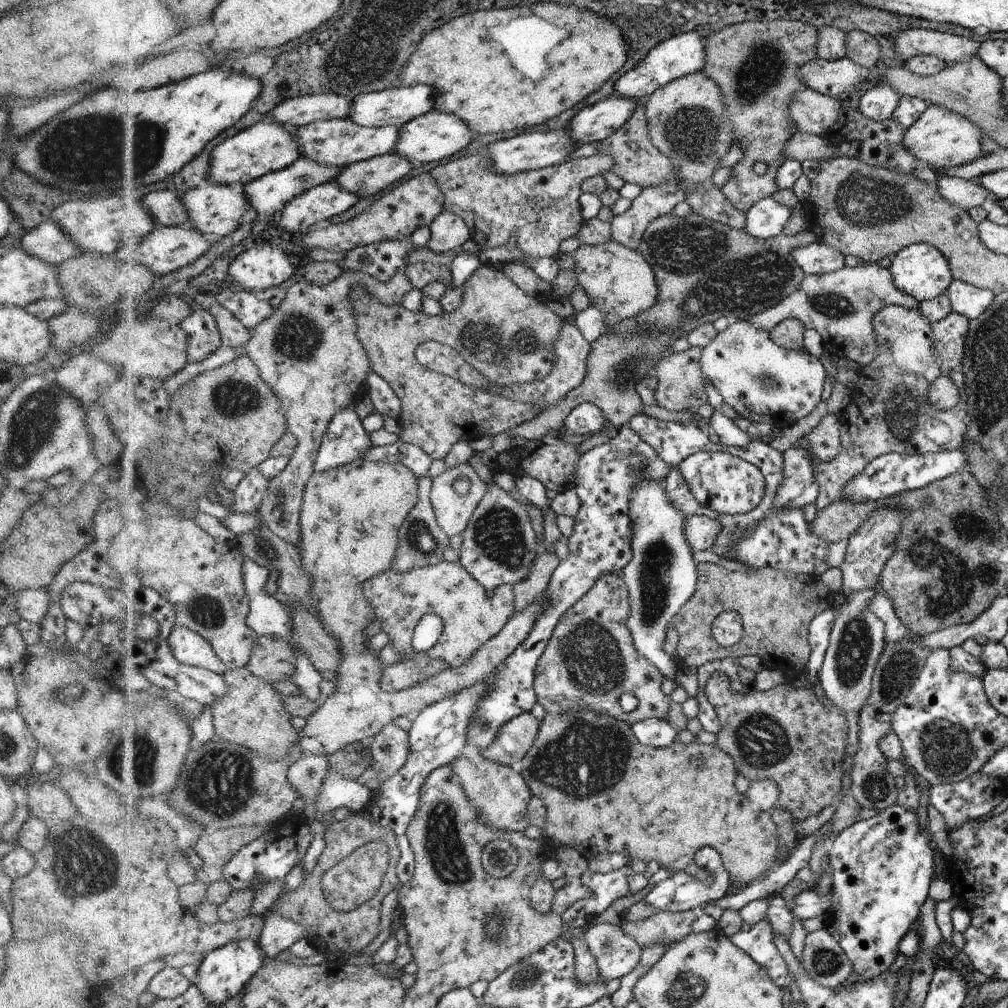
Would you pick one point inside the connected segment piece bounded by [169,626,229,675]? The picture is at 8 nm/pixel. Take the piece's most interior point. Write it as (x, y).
(190, 647)

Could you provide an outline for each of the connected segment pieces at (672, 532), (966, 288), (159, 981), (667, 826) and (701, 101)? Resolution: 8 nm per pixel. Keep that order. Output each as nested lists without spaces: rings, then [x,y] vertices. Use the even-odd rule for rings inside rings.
[[[642,479],[634,486],[629,502],[629,517],[631,518],[631,527],[633,528],[633,537],[631,545],[633,546],[632,560],[624,568],[624,580],[630,589],[630,600],[632,615],[628,620],[628,626],[631,629],[636,648],[641,655],[644,655],[649,661],[652,661],[656,668],[663,673],[664,678],[674,680],[678,668],[674,656],[668,655],[664,651],[664,636],[666,630],[671,624],[671,620],[678,614],[683,604],[690,600],[695,594],[695,588],[698,586],[698,566],[692,558],[694,552],[685,536],[683,535],[685,517],[681,511],[669,501],[664,494],[665,482],[655,483],[649,479]]]
[[[956,278],[951,282],[948,293],[953,310],[968,317],[969,320],[978,318],[996,296],[990,289],[981,289]]]
[[[164,967],[155,975],[149,986],[149,997],[178,998],[190,990],[194,982],[186,978],[179,968]]]
[[[581,709],[580,711],[568,711],[564,715],[546,713],[544,721],[539,724],[539,734],[534,746],[527,752],[526,758],[522,760],[519,766],[521,768],[521,775],[527,781],[527,785],[531,789],[533,796],[538,797],[544,802],[547,820],[543,830],[544,837],[552,838],[554,842],[560,842],[562,845],[577,848],[585,855],[618,853],[625,857],[631,857],[632,859],[643,860],[646,864],[656,861],[661,867],[668,868],[671,875],[685,872],[701,883],[708,885],[712,882],[712,877],[709,877],[705,870],[696,866],[694,863],[694,854],[703,846],[712,846],[720,854],[723,865],[728,871],[729,884],[731,885],[729,889],[736,886],[738,891],[745,889],[750,883],[764,878],[778,862],[776,849],[779,847],[779,838],[777,836],[775,822],[771,819],[767,811],[755,810],[747,796],[740,794],[736,790],[735,780],[738,772],[734,761],[729,754],[720,750],[717,744],[707,745],[697,742],[684,744],[674,742],[669,747],[649,747],[648,745],[643,745],[637,739],[631,725],[606,715],[598,715],[594,711]],[[556,790],[558,790],[560,796],[554,796],[556,798],[554,802],[560,800],[562,806],[548,806],[547,802],[550,802],[548,798],[552,794],[556,794]]]
[[[702,70],[673,80],[646,98],[645,117],[648,134],[654,145],[660,148],[675,166],[677,180],[683,181],[690,189],[699,185],[716,186],[712,181],[712,173],[721,167],[719,161],[735,142],[735,128],[731,123],[731,116],[727,113],[724,95],[719,84]]]

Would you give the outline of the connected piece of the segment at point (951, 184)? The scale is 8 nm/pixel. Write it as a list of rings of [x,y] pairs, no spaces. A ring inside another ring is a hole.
[[[944,175],[937,179],[939,193],[950,203],[965,210],[984,204],[989,192],[976,180]]]

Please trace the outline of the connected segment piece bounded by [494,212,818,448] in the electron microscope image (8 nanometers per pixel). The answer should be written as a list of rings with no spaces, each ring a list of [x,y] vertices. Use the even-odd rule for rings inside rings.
[[[673,212],[657,216],[646,227],[639,250],[640,253],[644,252],[648,264],[655,271],[659,287],[656,305],[647,311],[642,311],[639,315],[621,320],[613,331],[605,331],[604,334],[601,334],[601,337],[591,344],[590,358],[587,360],[587,374],[583,383],[568,393],[564,400],[548,407],[548,414],[546,414],[546,410],[540,411],[531,421],[526,421],[494,436],[498,442],[498,448],[502,442],[501,438],[504,438],[506,446],[511,446],[512,438],[516,438],[516,436],[532,440],[555,433],[560,430],[567,414],[580,403],[594,403],[603,410],[605,418],[618,429],[622,425],[628,424],[636,415],[642,415],[643,404],[635,386],[638,382],[644,383],[646,376],[655,375],[656,364],[665,356],[670,355],[677,339],[684,338],[704,323],[713,323],[721,316],[726,316],[730,322],[746,320],[751,315],[775,307],[796,293],[801,288],[806,273],[795,261],[793,253],[798,248],[817,242],[817,236],[818,234],[805,229],[793,236],[780,233],[775,237],[759,239],[750,236],[744,229],[730,228],[728,225],[702,218],[694,212],[687,217],[676,216]],[[645,329],[648,330],[647,335],[638,334],[639,331]]]

